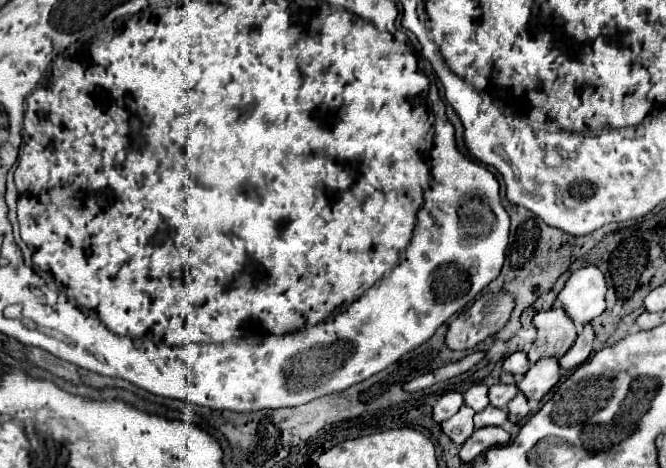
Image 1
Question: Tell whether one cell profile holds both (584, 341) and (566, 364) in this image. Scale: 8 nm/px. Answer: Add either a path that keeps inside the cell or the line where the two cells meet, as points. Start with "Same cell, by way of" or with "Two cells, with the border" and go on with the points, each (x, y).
Same cell, by way of (577, 353)

